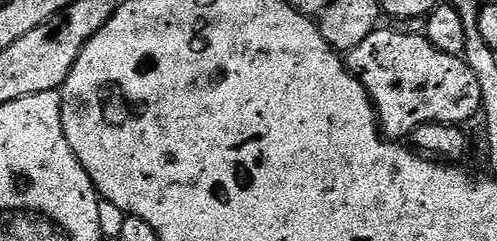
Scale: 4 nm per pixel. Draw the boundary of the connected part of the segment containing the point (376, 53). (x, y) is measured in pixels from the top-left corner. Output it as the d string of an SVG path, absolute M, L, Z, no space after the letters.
M378 29L354 51L348 52L347 66L361 83L369 99L377 109L377 122L382 135L390 141L405 141L413 130L424 123L456 123L465 125L468 119L478 118L481 111L481 90L475 73L460 55L443 53L431 45L424 34L404 35L396 29Z

